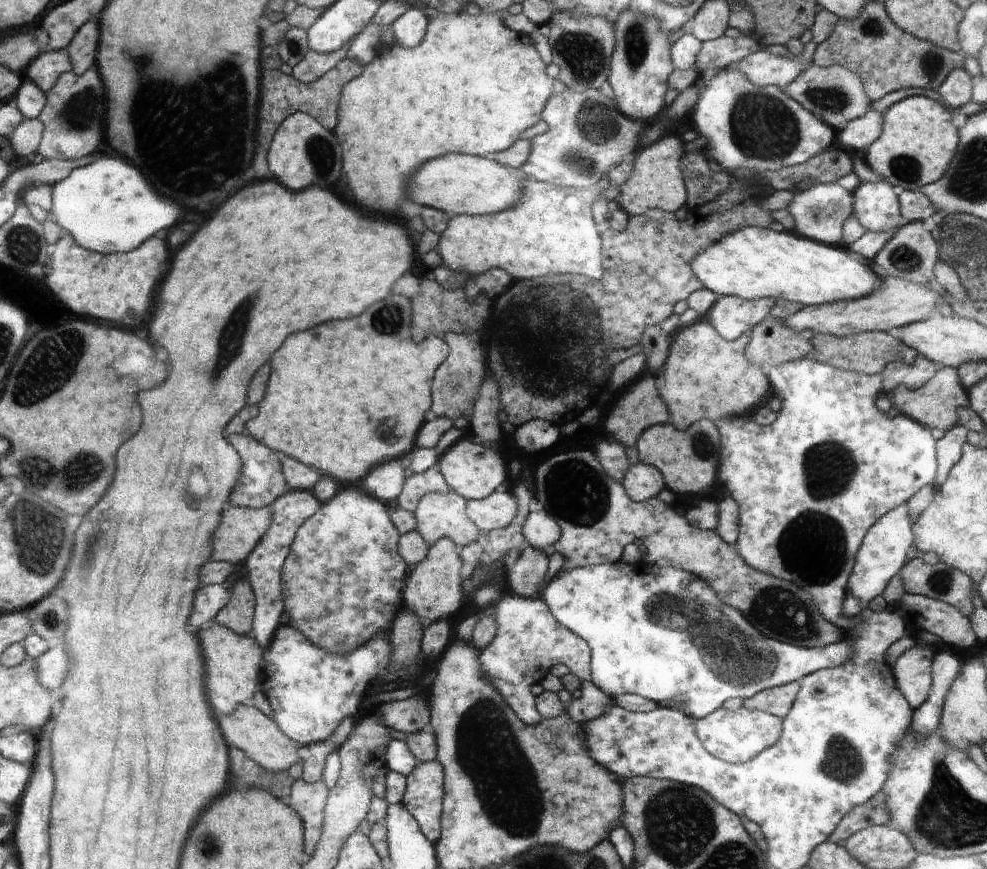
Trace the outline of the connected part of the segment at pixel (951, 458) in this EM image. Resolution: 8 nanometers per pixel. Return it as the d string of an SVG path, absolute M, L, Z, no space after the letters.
M958 423L938 439L938 460L942 462L942 468L938 470L940 478L946 478L948 470L960 460L962 446L967 441L968 433L968 428Z

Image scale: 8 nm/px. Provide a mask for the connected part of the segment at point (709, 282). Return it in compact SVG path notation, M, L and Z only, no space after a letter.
M752 226L724 236L724 240L714 246L710 244L692 260L692 269L705 288L718 298L782 298L802 307L862 298L881 287L880 278L868 272L870 268L866 264L860 264L860 260L840 248L824 246L788 232Z

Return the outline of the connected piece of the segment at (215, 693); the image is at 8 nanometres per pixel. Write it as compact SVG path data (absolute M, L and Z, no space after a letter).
M222 622L212 623L212 628L204 630L200 636L202 636L202 644L204 644L206 658L208 658L208 668L210 668L208 672L210 698L216 710L224 712L224 686L226 686L228 708L234 713L238 706L246 704L246 700L250 700L252 694L259 690L256 680L258 680L258 670L260 670L260 662L264 660L265 652L262 652L262 646L254 636L236 632Z

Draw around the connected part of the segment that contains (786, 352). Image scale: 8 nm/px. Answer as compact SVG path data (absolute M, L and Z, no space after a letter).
M770 315L748 333L750 352L746 352L746 356L761 368L801 359L813 345L812 340L801 333L798 328L790 328L786 319Z

